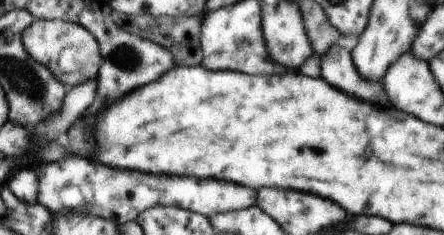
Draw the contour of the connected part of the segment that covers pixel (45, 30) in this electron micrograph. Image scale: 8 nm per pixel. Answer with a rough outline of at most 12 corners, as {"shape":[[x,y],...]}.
{"shape":[[35,19],[25,50],[67,86],[97,78],[101,52],[85,26]]}

